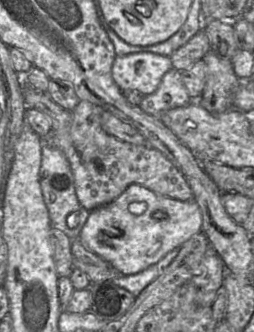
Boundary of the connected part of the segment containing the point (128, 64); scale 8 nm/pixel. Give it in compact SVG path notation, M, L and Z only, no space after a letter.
M133 53L116 56L112 78L121 91L138 91L148 95L156 91L163 76L172 68L168 56L154 53Z

